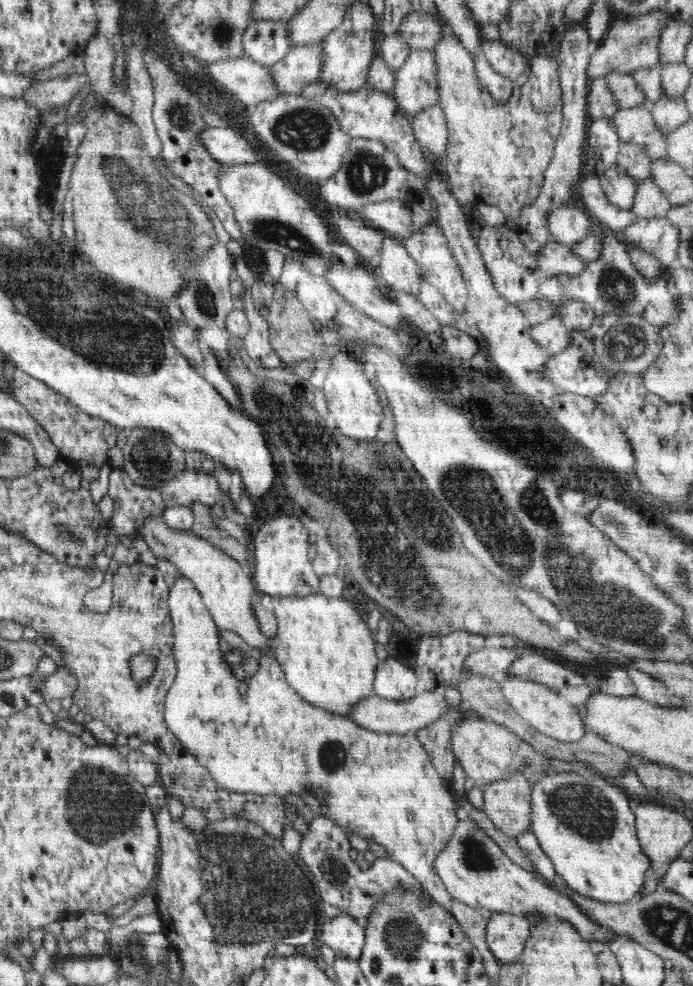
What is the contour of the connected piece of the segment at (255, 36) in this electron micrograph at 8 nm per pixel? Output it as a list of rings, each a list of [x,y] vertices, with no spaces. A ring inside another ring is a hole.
[[[260,20],[250,24],[243,34],[244,56],[271,67],[291,48],[285,21]]]

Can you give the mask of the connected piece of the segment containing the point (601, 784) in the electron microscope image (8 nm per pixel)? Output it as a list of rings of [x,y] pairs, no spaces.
[[[553,771],[532,784],[531,798],[529,830],[567,886],[582,896],[605,903],[626,903],[637,898],[644,884],[644,874],[651,871],[651,862],[641,849],[635,815],[628,805],[628,796],[620,786],[599,774],[582,776],[573,771]]]

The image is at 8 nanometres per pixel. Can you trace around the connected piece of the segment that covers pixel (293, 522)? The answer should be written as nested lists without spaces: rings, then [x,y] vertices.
[[[281,514],[276,519],[270,519],[259,526],[255,537],[251,539],[254,544],[254,566],[252,567],[255,588],[258,588],[262,594],[268,597],[276,596],[308,596],[321,592],[318,576],[313,569],[313,562],[308,556],[308,531],[304,529],[297,516]]]

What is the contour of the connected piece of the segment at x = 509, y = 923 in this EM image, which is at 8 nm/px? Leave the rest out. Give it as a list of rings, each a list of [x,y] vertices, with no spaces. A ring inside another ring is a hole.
[[[494,912],[486,920],[488,950],[500,963],[510,963],[520,958],[532,932],[529,916]]]

